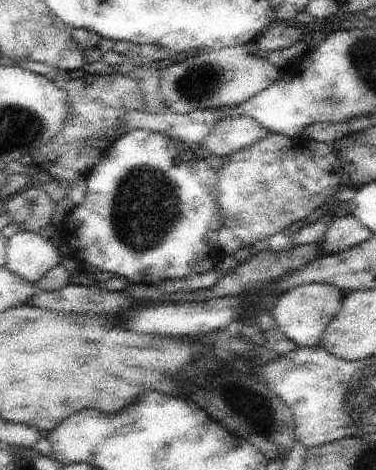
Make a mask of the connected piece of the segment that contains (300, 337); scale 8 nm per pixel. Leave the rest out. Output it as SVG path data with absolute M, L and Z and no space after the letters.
M316 282L304 284L281 295L274 306L272 316L276 320L277 327L299 347L318 347L327 327L341 310L345 294L346 292L332 284Z

